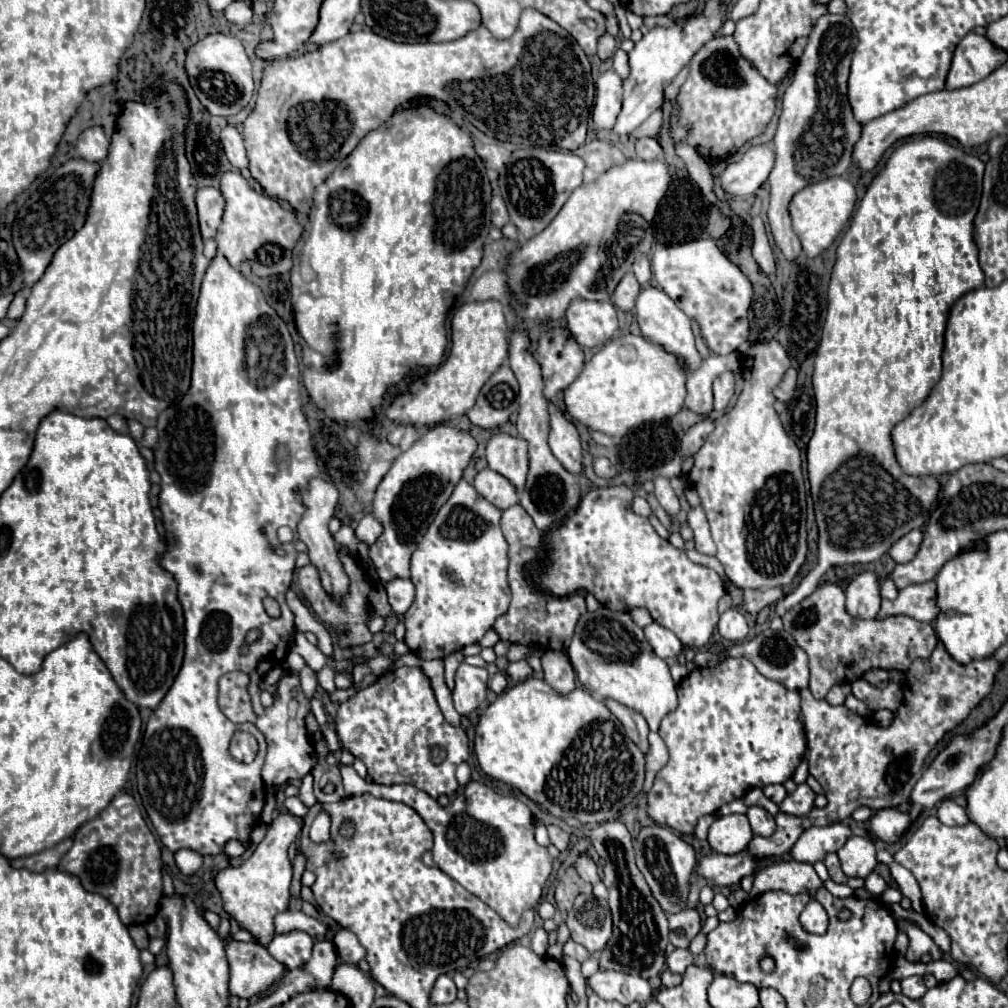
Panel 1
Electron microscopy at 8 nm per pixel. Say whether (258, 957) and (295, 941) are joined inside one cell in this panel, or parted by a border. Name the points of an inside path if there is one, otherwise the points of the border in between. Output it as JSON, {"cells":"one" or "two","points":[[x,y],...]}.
{"cells":"two","points":[[264,946],[264,948],[267,948],[267,951],[279,963],[282,963],[286,967],[286,970]]}

